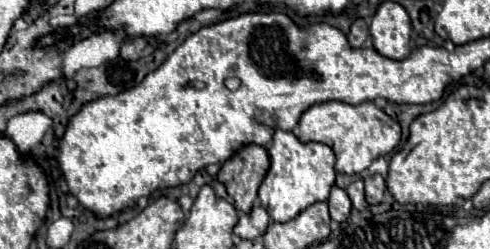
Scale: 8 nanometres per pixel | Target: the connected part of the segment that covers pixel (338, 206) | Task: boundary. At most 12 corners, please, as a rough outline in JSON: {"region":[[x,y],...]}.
{"region":[[333,186],[329,196],[331,220],[349,218],[351,200],[345,190]]}

